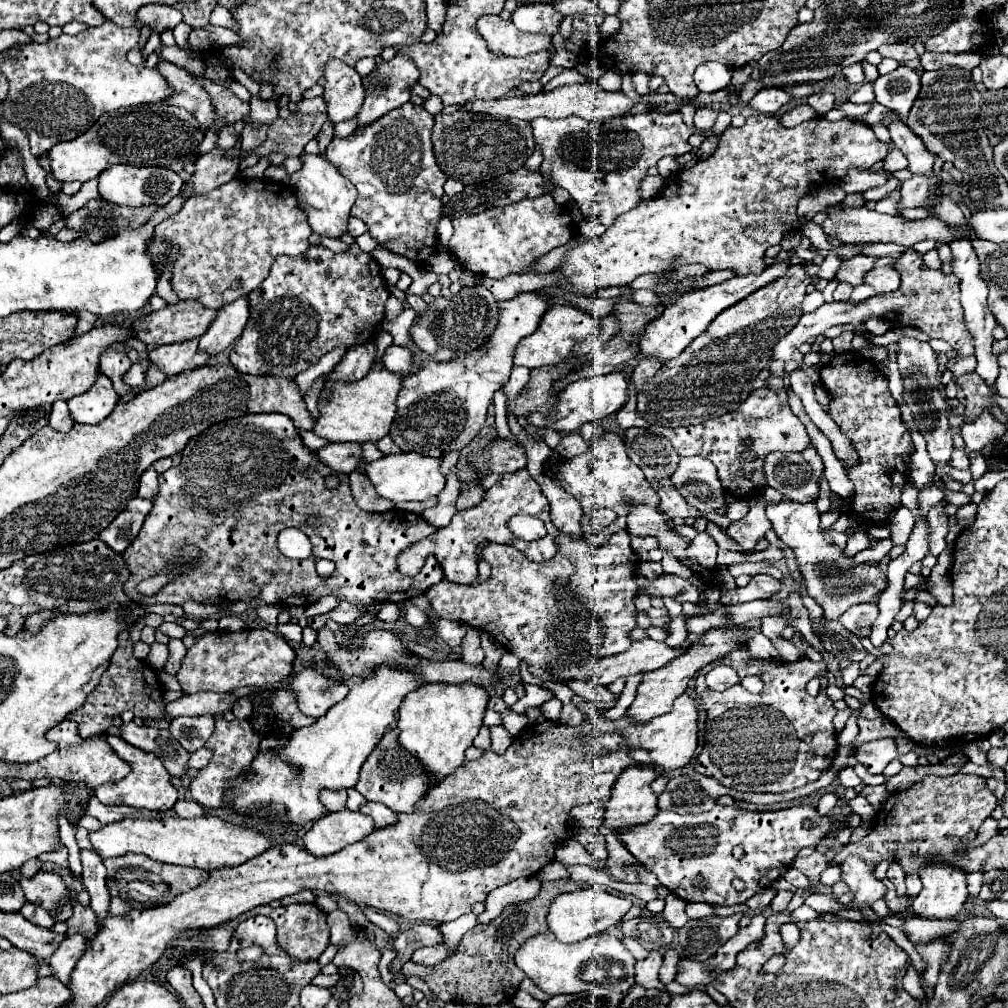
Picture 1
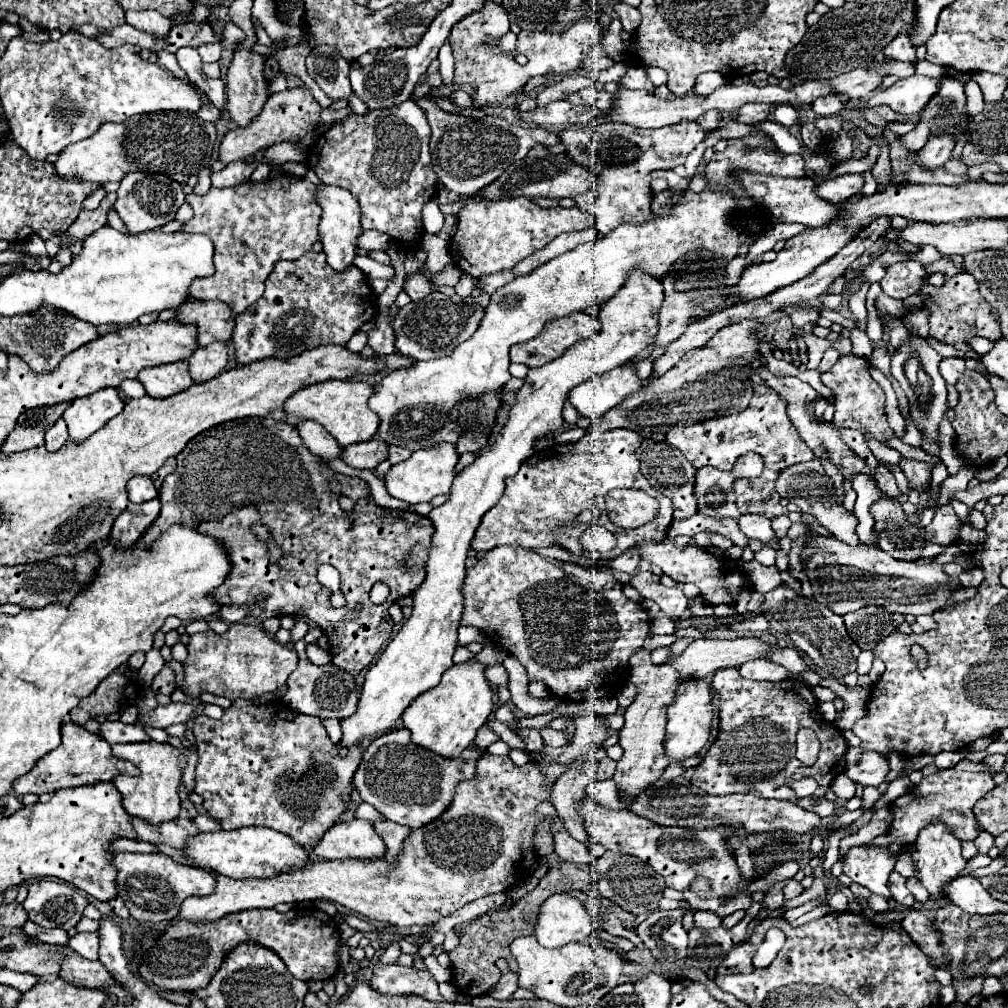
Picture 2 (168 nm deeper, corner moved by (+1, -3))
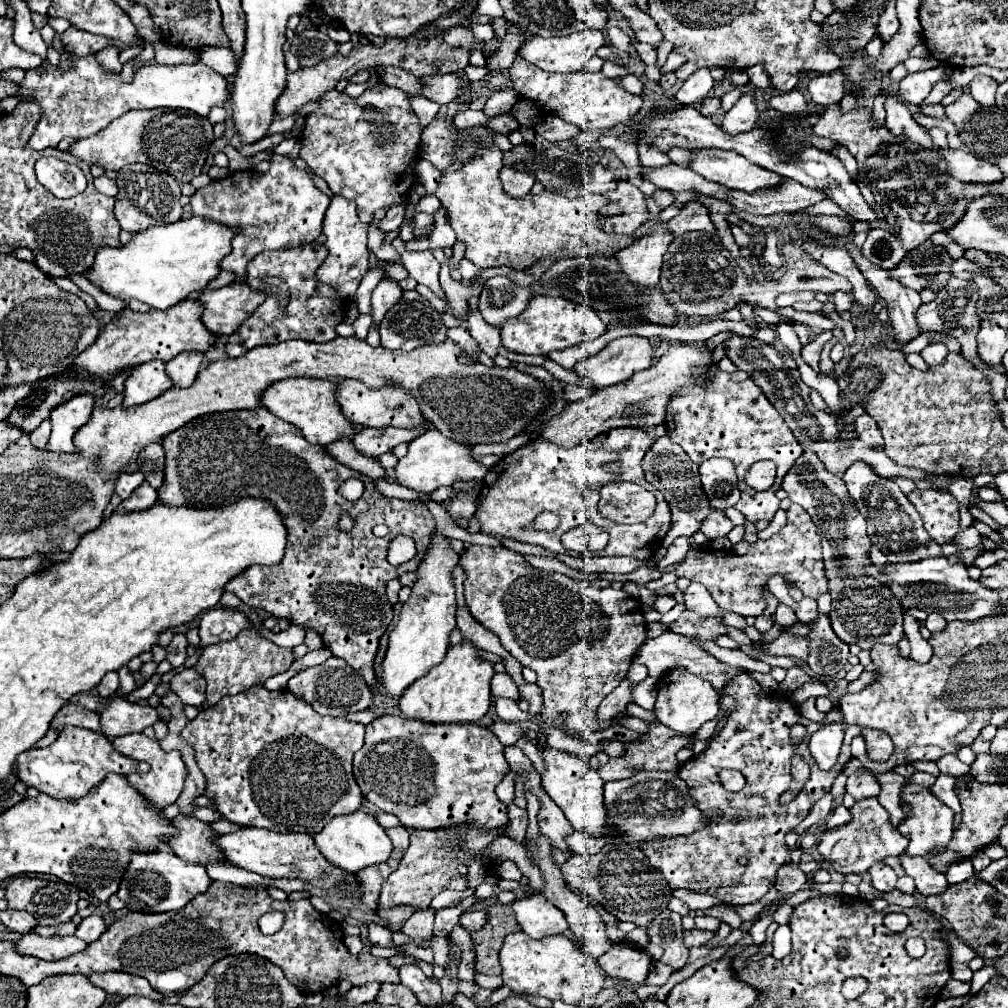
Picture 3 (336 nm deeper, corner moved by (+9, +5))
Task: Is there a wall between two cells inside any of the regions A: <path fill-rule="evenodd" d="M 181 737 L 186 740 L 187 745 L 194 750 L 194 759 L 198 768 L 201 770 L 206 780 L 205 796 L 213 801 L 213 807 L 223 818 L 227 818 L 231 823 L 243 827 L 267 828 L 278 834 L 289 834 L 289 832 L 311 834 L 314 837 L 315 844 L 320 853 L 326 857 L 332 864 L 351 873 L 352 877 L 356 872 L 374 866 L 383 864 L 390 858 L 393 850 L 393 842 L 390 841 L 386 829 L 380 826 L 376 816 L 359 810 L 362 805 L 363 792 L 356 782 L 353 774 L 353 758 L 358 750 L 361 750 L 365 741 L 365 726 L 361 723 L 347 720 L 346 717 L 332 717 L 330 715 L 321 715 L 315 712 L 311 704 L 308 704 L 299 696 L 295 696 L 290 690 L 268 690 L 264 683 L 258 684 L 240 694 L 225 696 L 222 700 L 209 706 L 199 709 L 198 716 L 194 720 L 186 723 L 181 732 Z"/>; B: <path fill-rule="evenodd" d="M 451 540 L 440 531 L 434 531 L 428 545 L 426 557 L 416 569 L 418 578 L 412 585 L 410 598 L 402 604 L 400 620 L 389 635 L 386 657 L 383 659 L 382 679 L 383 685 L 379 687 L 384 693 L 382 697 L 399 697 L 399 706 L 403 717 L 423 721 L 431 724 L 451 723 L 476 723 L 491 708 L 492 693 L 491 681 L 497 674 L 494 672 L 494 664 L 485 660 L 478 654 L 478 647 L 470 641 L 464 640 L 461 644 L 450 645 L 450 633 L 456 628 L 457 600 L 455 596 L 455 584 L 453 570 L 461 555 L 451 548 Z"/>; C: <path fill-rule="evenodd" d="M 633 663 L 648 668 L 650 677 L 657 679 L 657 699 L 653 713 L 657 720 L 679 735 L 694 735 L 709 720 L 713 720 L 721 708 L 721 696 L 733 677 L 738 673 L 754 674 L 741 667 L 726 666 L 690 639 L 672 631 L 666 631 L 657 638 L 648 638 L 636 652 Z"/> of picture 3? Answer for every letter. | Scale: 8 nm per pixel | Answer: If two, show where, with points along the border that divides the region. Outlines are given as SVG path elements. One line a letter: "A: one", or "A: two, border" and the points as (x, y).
A: two, border (358, 809), (351, 813), (336, 815), (313, 836)
B: two, border (449, 644), (445, 651), (445, 656), (424, 675), (416, 679), (400, 697)
C: two, border (656, 678), (665, 671), (682, 668), (700, 675), (721, 695)

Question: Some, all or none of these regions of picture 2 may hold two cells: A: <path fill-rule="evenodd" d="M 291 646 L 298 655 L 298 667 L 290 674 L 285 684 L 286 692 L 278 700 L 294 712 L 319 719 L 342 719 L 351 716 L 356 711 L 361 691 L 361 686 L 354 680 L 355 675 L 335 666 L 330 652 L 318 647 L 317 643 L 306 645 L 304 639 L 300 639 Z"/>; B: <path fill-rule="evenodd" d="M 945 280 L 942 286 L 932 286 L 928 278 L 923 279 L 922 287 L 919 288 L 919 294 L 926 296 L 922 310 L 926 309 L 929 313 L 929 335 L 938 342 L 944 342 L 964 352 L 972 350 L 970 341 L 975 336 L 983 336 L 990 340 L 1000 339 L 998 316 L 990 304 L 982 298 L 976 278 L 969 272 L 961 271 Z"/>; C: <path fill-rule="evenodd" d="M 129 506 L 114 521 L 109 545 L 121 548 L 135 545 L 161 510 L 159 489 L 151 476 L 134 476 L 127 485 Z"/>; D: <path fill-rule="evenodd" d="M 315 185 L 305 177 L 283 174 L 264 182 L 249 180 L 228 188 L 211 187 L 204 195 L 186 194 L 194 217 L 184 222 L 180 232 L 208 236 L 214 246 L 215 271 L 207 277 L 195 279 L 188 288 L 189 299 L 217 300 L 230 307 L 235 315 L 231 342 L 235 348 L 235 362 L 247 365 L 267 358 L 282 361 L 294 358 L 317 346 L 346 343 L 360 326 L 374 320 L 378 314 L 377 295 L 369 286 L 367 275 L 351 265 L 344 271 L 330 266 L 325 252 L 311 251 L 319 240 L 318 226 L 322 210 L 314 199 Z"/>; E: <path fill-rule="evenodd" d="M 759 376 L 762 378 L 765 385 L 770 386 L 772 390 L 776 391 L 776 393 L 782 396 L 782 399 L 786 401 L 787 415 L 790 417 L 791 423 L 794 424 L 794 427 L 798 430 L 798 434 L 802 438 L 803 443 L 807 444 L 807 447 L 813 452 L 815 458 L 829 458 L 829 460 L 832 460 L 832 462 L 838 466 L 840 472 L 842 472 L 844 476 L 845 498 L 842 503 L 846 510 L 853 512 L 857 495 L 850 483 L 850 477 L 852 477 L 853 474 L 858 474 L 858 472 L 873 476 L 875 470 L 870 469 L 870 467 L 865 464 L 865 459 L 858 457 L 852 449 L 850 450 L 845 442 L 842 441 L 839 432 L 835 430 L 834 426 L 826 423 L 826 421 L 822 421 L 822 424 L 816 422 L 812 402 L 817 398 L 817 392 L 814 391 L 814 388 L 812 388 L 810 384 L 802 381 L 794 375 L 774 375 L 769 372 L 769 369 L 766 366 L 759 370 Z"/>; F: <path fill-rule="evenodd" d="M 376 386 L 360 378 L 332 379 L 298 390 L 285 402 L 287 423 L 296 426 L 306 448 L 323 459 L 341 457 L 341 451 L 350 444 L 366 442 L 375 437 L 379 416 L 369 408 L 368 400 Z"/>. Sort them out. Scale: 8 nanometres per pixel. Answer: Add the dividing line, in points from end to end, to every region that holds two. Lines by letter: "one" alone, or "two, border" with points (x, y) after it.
A: two, border (306, 645), (304, 653), (314, 664), (331, 663)
B: one
C: two, border (158, 497), (139, 503), (129, 503)
D: two, border (310, 251), (295, 259), (279, 260), (264, 280), (261, 297), (235, 315)
E: one
F: two, border (295, 425), (301, 419), (314, 419), (343, 448)

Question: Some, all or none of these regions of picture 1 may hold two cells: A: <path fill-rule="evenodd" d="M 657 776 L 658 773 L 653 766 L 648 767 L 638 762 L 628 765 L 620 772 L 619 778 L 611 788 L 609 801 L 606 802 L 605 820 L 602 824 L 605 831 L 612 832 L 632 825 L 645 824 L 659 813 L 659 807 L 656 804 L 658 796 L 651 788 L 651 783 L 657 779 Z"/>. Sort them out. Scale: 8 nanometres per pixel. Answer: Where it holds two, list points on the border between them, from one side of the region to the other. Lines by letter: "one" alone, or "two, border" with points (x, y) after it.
A: one

